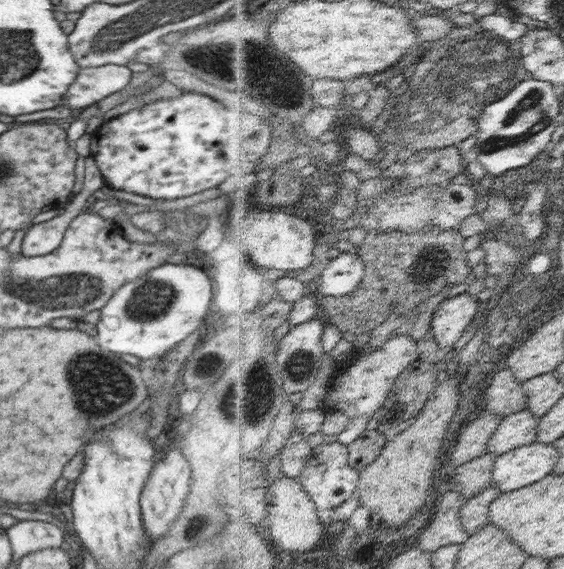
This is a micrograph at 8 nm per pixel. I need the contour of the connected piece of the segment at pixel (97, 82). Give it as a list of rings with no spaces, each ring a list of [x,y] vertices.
[[[106,64],[81,68],[61,105],[66,108],[86,108],[116,92],[124,90],[135,74],[127,66]]]

